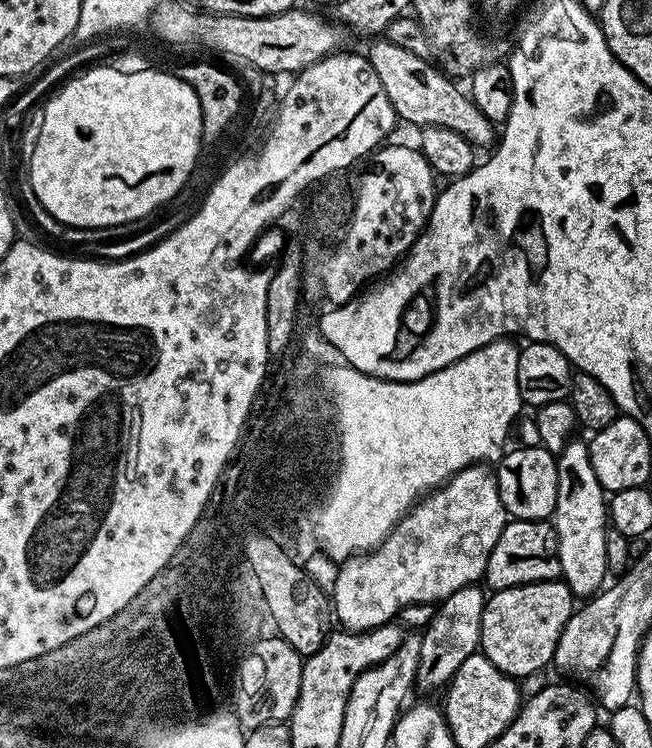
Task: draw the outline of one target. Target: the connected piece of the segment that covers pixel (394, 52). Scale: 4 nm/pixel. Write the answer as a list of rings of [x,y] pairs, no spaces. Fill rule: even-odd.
[[[383,38],[373,39],[371,44],[372,49],[366,52],[368,61],[378,74],[378,82],[382,82],[382,90],[386,90],[386,98],[403,123],[405,120],[415,126],[442,126],[446,130],[454,130],[477,149],[493,143],[494,124],[482,114],[471,95],[466,94],[465,89],[463,92],[457,81],[434,66],[431,59],[410,54],[410,50],[402,50],[402,46],[394,46],[394,42]]]

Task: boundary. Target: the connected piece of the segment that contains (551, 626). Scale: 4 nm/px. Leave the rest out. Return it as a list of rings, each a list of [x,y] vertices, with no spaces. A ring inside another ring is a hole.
[[[563,579],[543,580],[537,584],[523,584],[493,591],[484,601],[479,651],[498,670],[513,678],[532,676],[535,672],[542,671],[547,664],[549,667],[553,663],[558,638],[574,611],[574,603],[572,604],[572,602],[574,602],[573,592]]]

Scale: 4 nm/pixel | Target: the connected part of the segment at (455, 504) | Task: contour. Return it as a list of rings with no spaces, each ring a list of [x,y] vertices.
[[[473,463],[455,472],[439,488],[413,504],[377,548],[351,556],[339,565],[336,585],[330,588],[330,600],[338,624],[340,620],[339,627],[349,632],[366,632],[395,621],[406,606],[439,602],[454,594],[454,590],[475,585],[483,577],[490,550],[494,550],[494,542],[498,542],[509,519],[510,515],[499,497],[495,471],[487,463]]]

